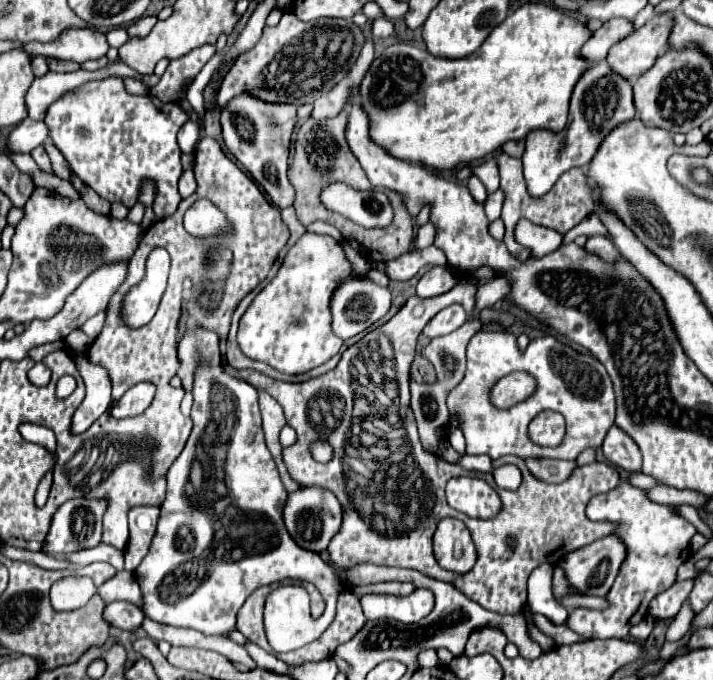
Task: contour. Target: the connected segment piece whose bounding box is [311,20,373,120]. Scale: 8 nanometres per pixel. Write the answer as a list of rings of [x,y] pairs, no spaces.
[[[367,20],[365,26],[363,26],[365,44],[363,44],[363,50],[361,50],[357,62],[351,66],[349,76],[345,76],[331,92],[323,94],[321,98],[317,98],[313,102],[311,118],[323,120],[323,118],[337,116],[345,108],[345,98],[349,96],[349,90],[353,90],[353,94],[357,94],[357,86],[361,84],[361,78],[365,76],[365,70],[373,62],[373,40],[371,40],[371,32],[369,32],[371,30],[371,24],[373,24],[373,20]]]

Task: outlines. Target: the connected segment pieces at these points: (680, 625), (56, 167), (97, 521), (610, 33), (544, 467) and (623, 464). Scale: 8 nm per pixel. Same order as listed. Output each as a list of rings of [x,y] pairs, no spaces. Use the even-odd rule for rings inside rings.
[[[685,600],[683,606],[681,606],[681,610],[679,610],[679,614],[673,618],[673,622],[671,622],[669,630],[667,630],[665,640],[667,640],[667,642],[679,642],[679,640],[687,634],[689,624],[691,624],[693,618],[695,618],[693,608],[689,606],[689,600]]]
[[[47,142],[47,144],[45,144],[45,150],[49,152],[53,174],[55,174],[55,176],[59,176],[59,178],[63,178],[63,180],[69,180],[69,182],[71,182],[71,180],[73,180],[73,176],[71,176],[69,164],[65,162],[65,158],[61,158],[61,152],[59,152],[51,142]]]
[[[73,498],[59,506],[59,510],[53,516],[51,530],[45,538],[43,550],[45,554],[51,556],[69,556],[73,552],[85,550],[85,548],[95,548],[101,544],[101,516],[105,512],[105,502],[101,500],[89,500],[89,498]]]
[[[625,18],[609,20],[597,32],[593,32],[593,36],[579,50],[579,54],[589,64],[597,64],[597,62],[601,62],[607,56],[607,52],[609,52],[609,48],[613,44],[617,44],[619,40],[623,40],[631,32],[633,32],[633,24],[625,22]]]
[[[527,458],[527,468],[545,482],[563,482],[565,478],[569,478],[569,474],[575,468],[575,462],[571,460],[535,460],[535,458]]]
[[[613,426],[605,436],[603,456],[625,472],[641,472],[641,452],[623,430],[617,430],[617,426]]]

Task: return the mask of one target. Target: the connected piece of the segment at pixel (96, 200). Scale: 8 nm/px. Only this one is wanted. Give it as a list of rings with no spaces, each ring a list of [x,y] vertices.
[[[83,192],[83,194],[81,194],[81,200],[83,200],[93,212],[97,212],[97,214],[107,216],[109,210],[111,210],[111,204],[105,202],[101,196],[97,196],[95,192]]]

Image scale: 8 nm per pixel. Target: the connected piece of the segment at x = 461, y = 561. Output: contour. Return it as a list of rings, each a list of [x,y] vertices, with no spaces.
[[[445,518],[435,532],[435,556],[457,556],[457,574],[467,574],[477,558],[475,544],[461,520]]]

